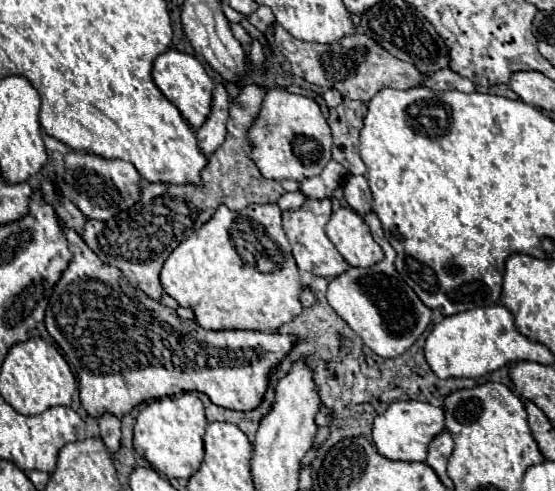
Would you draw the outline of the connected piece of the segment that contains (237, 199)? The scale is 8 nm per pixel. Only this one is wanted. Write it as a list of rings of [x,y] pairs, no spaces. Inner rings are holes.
[[[252,83],[244,86],[239,95],[233,95],[227,121],[229,135],[225,143],[209,157],[207,167],[201,171],[201,187],[189,183],[147,183],[143,185],[141,201],[133,205],[133,209],[119,213],[105,223],[93,219],[87,221],[83,241],[89,245],[89,249],[97,253],[103,263],[117,267],[133,287],[141,289],[151,299],[159,301],[165,293],[159,281],[163,261],[181,241],[185,241],[193,231],[197,231],[205,221],[209,221],[209,217],[217,211],[221,203],[237,211],[251,203],[275,203],[281,195],[285,195],[281,183],[265,179],[249,157],[251,143],[247,139],[247,131],[251,127],[253,117],[261,109],[267,89],[266,85]]]

